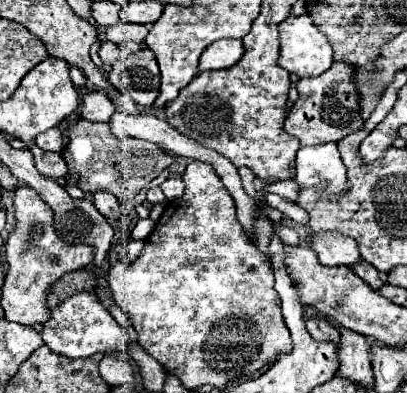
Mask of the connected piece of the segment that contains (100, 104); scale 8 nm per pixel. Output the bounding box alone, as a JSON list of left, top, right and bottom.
[81,91,117,121]

